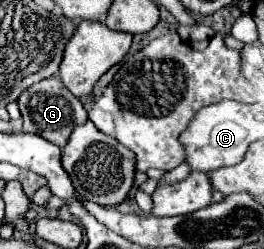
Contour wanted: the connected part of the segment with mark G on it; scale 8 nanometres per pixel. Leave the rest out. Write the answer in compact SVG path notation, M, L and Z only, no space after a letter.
M50 77L46 81L40 81L38 85L32 85L26 93L22 93L18 105L24 119L24 131L40 135L58 147L64 147L68 143L68 137L76 125L88 121L88 113L80 99L74 97L58 77Z

